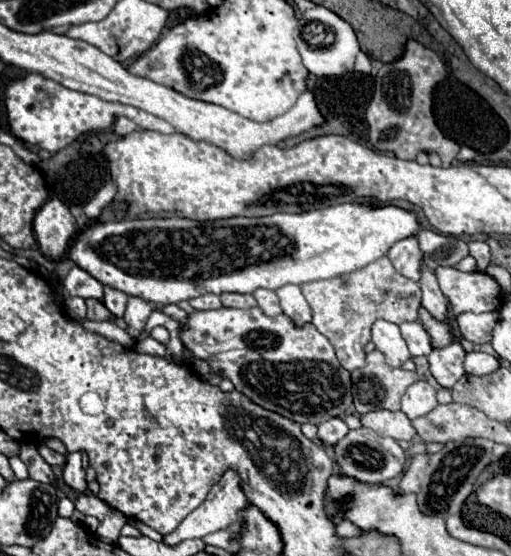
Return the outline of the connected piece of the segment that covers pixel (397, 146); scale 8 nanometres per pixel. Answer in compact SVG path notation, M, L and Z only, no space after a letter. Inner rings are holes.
M409 39L405 51L393 63L385 63L375 75L375 91L365 111L369 123L369 141L377 151L389 151L399 159L415 159L419 151L435 151L443 167L451 167L459 145L445 137L433 119L433 89L445 77L445 63L439 55L415 39ZM403 115L403 117L401 117Z

